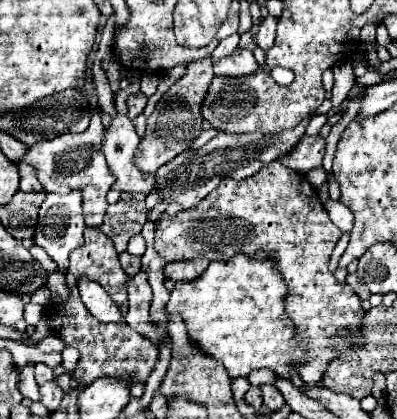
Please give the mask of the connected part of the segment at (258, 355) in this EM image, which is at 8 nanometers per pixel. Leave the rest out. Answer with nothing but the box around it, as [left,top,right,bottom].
[166,254,306,386]

